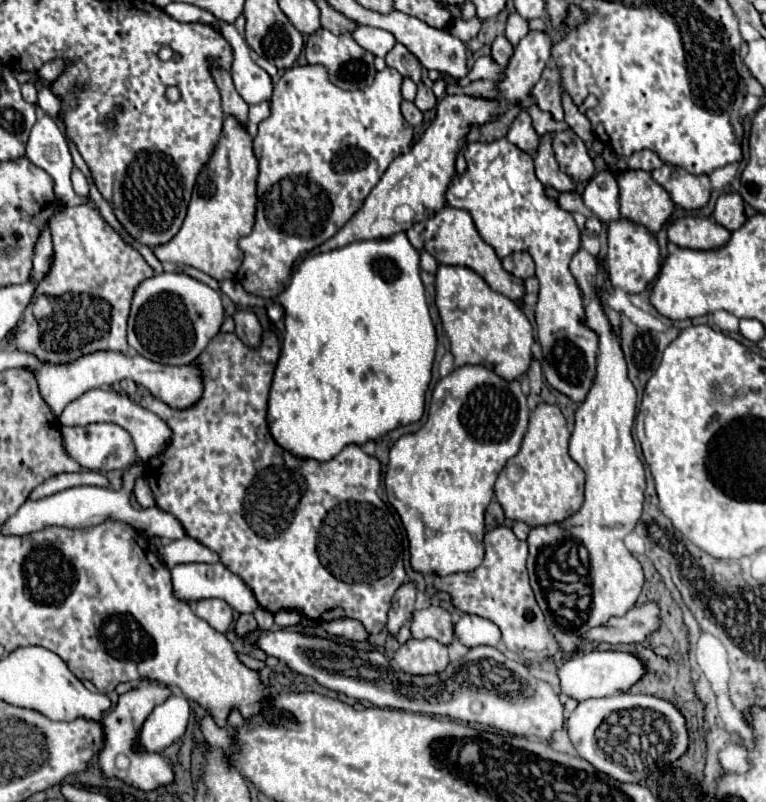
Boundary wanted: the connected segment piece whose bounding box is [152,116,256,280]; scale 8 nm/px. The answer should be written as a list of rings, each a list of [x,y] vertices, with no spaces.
[[[232,116],[224,118],[224,128],[220,142],[200,172],[188,214],[180,232],[168,242],[154,246],[152,252],[160,262],[186,264],[210,274],[216,280],[234,278],[238,272],[244,254],[238,248],[238,240],[252,232],[256,214],[256,156],[252,156],[252,136],[244,126],[238,124]]]

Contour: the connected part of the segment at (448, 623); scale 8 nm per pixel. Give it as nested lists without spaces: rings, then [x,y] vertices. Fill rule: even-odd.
[[[428,606],[414,610],[410,624],[412,638],[434,638],[440,644],[450,644],[454,640],[454,626],[450,614],[440,606]]]

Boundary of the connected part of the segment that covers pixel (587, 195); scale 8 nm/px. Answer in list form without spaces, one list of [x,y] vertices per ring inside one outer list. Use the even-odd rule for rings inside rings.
[[[610,172],[596,174],[584,188],[584,204],[600,222],[614,222],[620,218],[618,212],[618,184]]]

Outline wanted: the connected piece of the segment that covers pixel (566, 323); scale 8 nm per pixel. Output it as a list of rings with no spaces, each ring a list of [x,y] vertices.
[[[506,138],[490,144],[468,144],[464,150],[468,170],[454,176],[446,192],[452,208],[466,210],[484,242],[488,242],[498,258],[508,256],[508,248],[524,248],[536,262],[536,278],[540,280],[540,296],[536,304],[538,340],[542,344],[542,370],[546,380],[574,402],[584,402],[596,370],[596,334],[584,328],[584,300],[580,288],[570,274],[570,260],[580,248],[580,230],[570,212],[562,210],[554,198],[546,196],[544,184],[534,174],[532,156]]]

